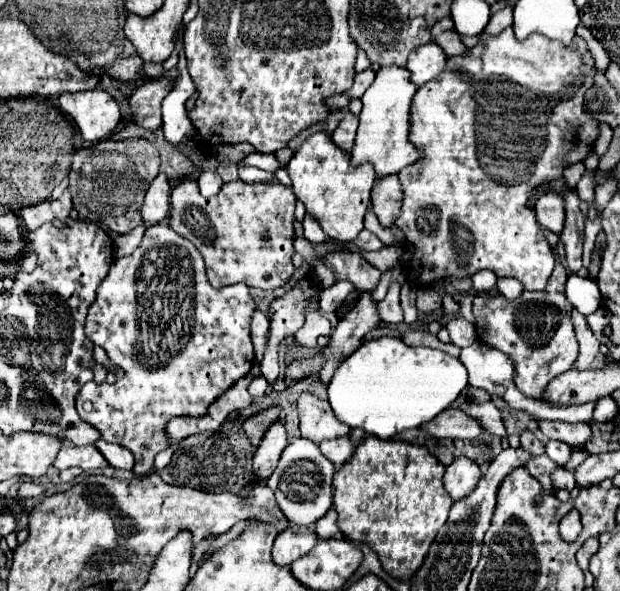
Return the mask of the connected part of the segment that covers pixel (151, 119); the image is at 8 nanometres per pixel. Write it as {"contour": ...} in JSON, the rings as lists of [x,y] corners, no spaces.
{"contour":[[[173,67],[167,75],[157,81],[149,81],[139,85],[129,99],[131,111],[135,115],[135,123],[143,129],[157,129],[161,127],[161,101],[173,89],[173,83],[179,77],[179,69]]]}

